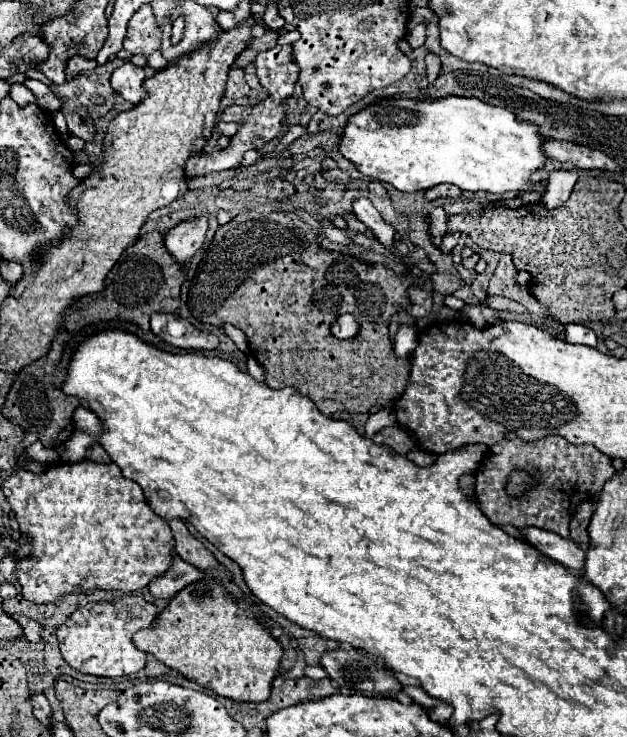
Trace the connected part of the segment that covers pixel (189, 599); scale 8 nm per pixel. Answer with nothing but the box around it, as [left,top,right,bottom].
[134,576,284,702]

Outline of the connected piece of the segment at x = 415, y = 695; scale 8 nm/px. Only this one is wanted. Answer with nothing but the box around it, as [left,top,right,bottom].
[402,686,438,708]

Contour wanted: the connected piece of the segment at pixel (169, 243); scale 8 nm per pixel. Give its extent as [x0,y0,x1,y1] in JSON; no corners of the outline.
[164,216,208,262]

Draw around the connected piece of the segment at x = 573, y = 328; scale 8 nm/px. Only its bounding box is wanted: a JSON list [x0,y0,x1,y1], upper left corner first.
[564,324,598,346]

